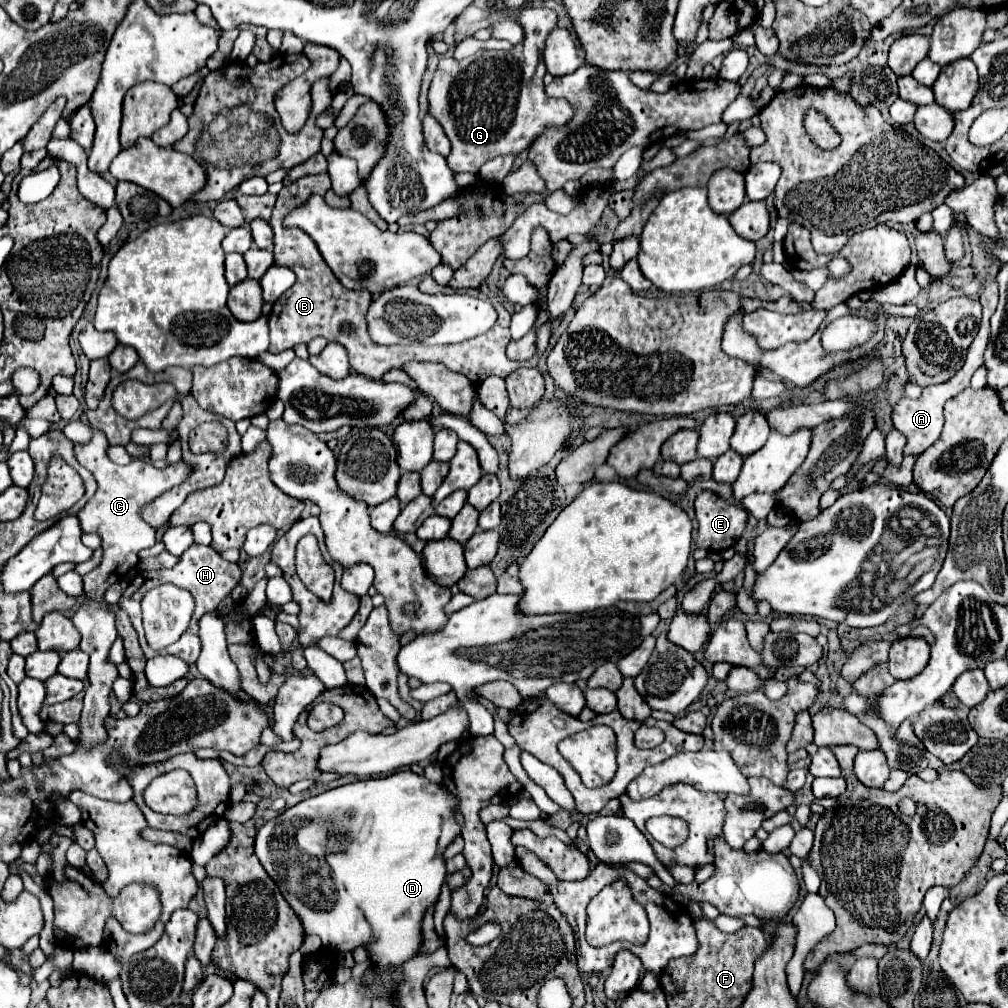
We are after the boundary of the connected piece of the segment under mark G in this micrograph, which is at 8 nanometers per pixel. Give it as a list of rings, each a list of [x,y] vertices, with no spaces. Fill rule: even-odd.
[[[522,7],[514,21],[522,27],[526,25],[526,37],[514,45],[510,51],[478,51],[476,55],[454,61],[452,57],[442,57],[440,65],[434,73],[430,93],[428,93],[428,113],[442,125],[446,137],[452,143],[452,151],[448,155],[448,167],[454,173],[478,173],[480,167],[498,155],[516,153],[520,155],[526,147],[532,145],[548,127],[566,125],[574,117],[574,107],[568,101],[548,99],[544,93],[542,77],[536,77],[536,67],[544,49],[546,35],[556,27],[556,13],[546,7]]]

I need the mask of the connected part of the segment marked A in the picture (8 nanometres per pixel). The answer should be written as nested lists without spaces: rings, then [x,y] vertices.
[[[994,279],[984,281],[984,287],[982,287],[978,299],[980,299],[980,303],[982,303],[982,307],[984,307],[984,311],[982,311],[982,323],[980,323],[982,327],[980,327],[980,331],[978,331],[978,337],[972,341],[972,345],[970,345],[970,349],[968,349],[964,367],[962,367],[950,381],[946,381],[946,383],[942,383],[942,385],[924,387],[924,389],[922,389],[922,395],[920,395],[918,399],[908,399],[908,397],[904,397],[904,399],[900,399],[900,401],[894,405],[892,423],[894,423],[894,427],[896,427],[898,431],[902,431],[902,433],[908,437],[908,443],[906,443],[906,447],[904,447],[904,455],[920,455],[920,453],[924,453],[924,451],[940,437],[942,425],[944,425],[944,419],[942,419],[942,407],[944,407],[944,403],[946,403],[950,397],[958,395],[962,389],[966,389],[966,387],[970,385],[972,373],[974,373],[980,365],[984,365],[984,351],[986,351],[986,345],[988,345],[988,339],[990,339],[990,317],[994,315],[994,309],[996,309],[996,305],[998,305],[998,283],[996,283]]]

